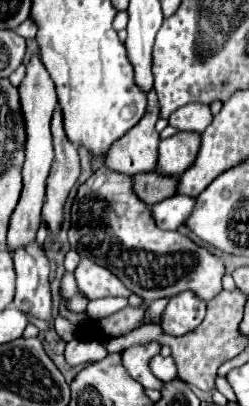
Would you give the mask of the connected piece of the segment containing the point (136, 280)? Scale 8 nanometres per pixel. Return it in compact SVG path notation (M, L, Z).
M105 166L93 172L77 190L71 210L69 244L83 258L111 270L133 294L147 302L171 298L191 290L203 300L213 300L221 292L225 276L223 258L197 246L177 230L161 230L153 220L151 206L133 190L133 176L113 172Z

